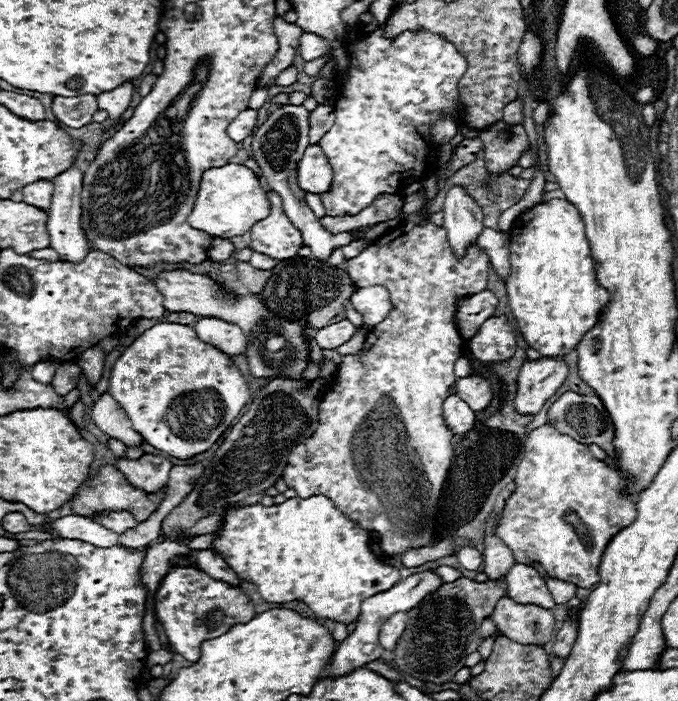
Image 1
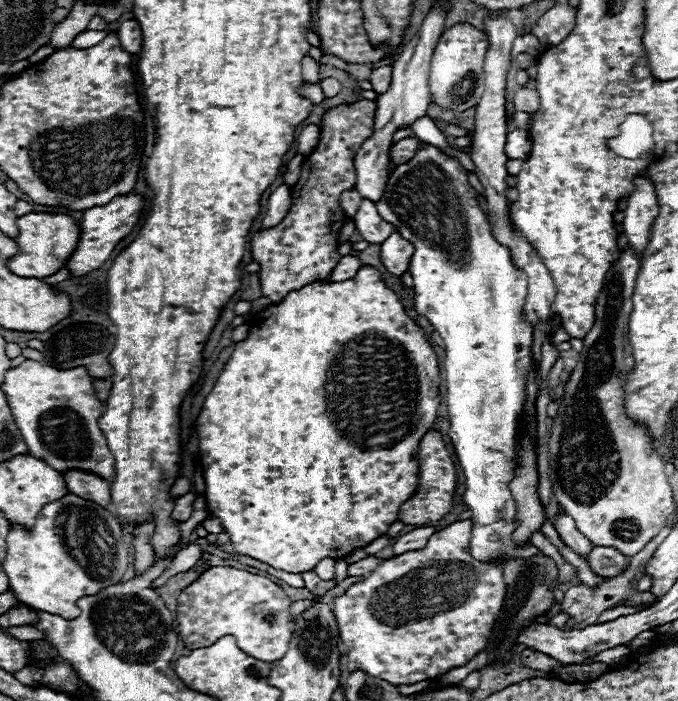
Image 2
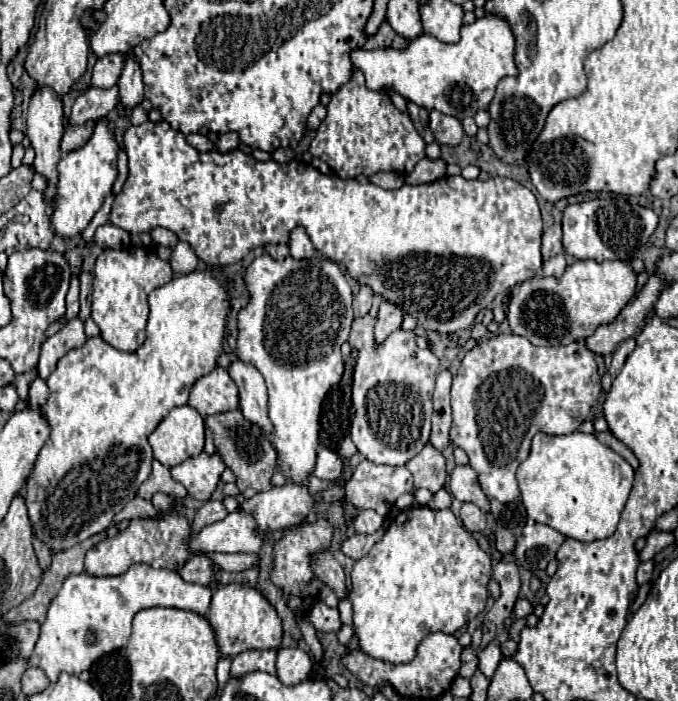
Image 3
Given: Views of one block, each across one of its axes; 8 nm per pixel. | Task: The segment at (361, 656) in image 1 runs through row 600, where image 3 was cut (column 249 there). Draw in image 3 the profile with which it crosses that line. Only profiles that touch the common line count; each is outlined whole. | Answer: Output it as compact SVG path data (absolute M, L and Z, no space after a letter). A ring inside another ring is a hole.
M234 360L228 366L228 374L238 386L240 392L240 410L246 420L262 426L264 434L272 432L272 422L268 420L268 406L266 406L266 384L262 374L242 360Z

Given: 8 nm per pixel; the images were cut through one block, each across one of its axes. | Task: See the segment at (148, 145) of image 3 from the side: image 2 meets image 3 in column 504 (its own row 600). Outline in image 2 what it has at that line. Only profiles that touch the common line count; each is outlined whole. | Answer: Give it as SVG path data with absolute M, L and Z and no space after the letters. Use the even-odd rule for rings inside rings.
M214 566L178 596L180 638L188 650L196 650L200 646L212 646L222 636L234 636L246 654L262 662L274 662L286 654L292 636L288 606L290 598L272 580L232 566Z

